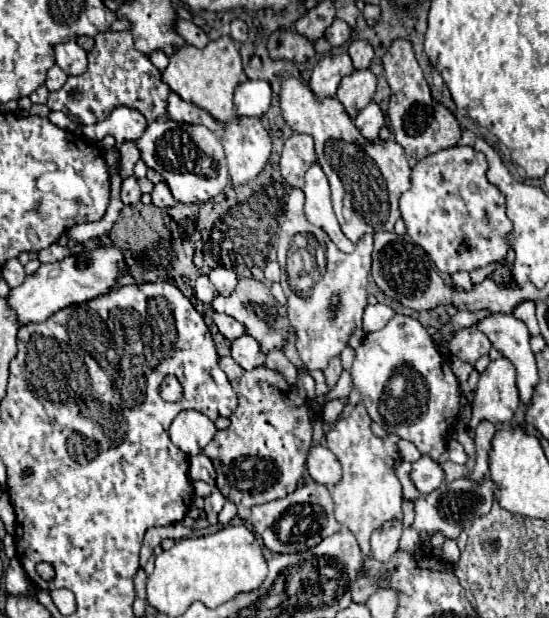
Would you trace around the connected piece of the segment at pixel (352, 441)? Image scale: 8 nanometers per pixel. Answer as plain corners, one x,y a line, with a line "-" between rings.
358,404
346,418
338,418
332,428
326,432
326,446
330,452
336,454
336,458
342,464
342,480
338,484
330,486
330,494
334,498
334,514
336,520
346,526
358,540
360,550
364,554
370,554
370,534
380,528
386,520
390,518
402,518
402,484
396,476
396,466
400,464
400,448
398,448
400,438
396,434
388,434
386,438
380,438
372,432
372,420
368,418
368,412
364,404

